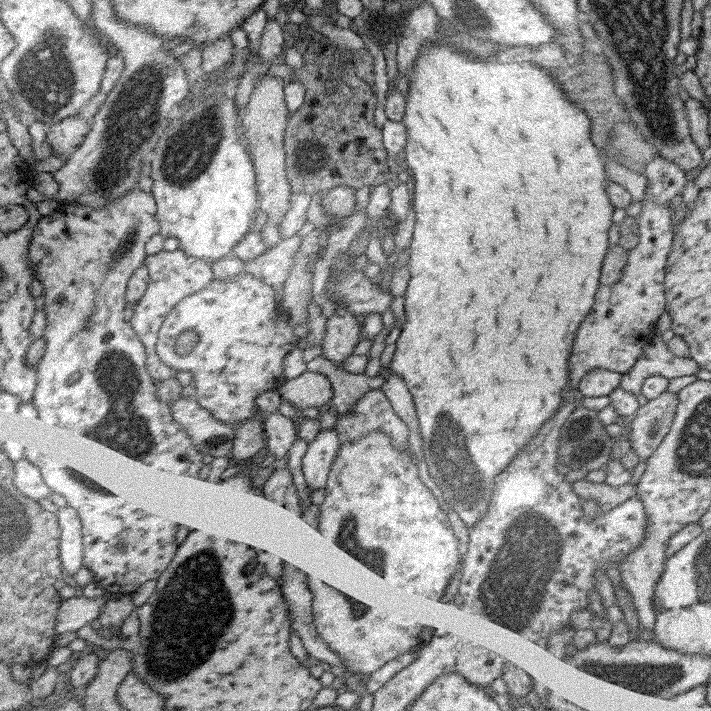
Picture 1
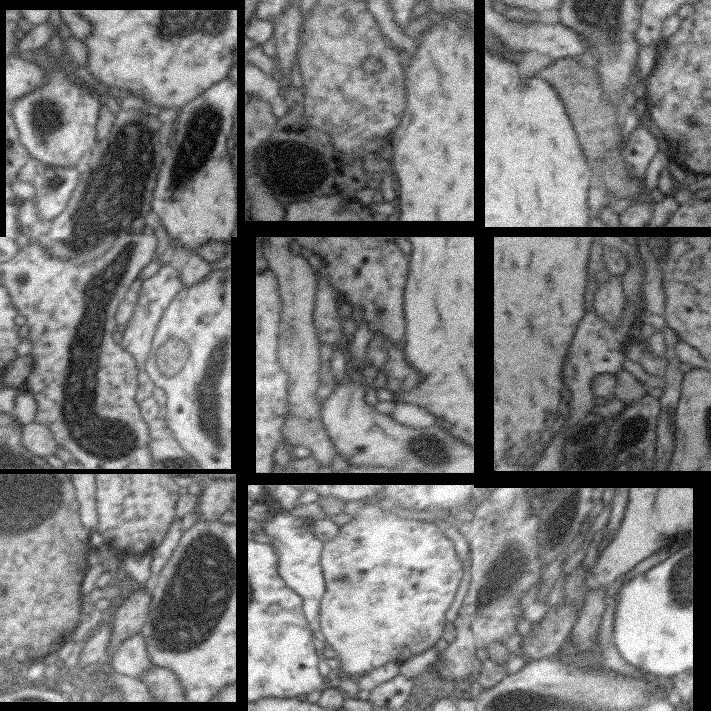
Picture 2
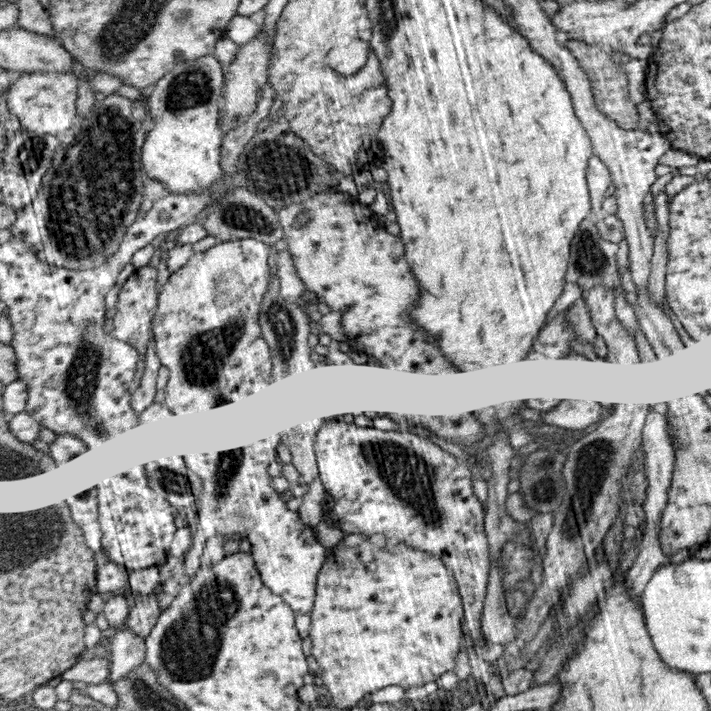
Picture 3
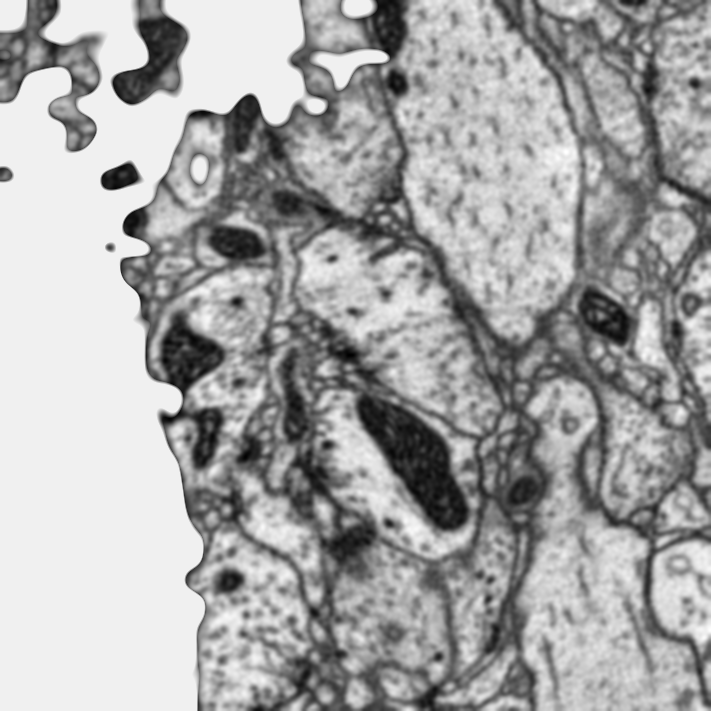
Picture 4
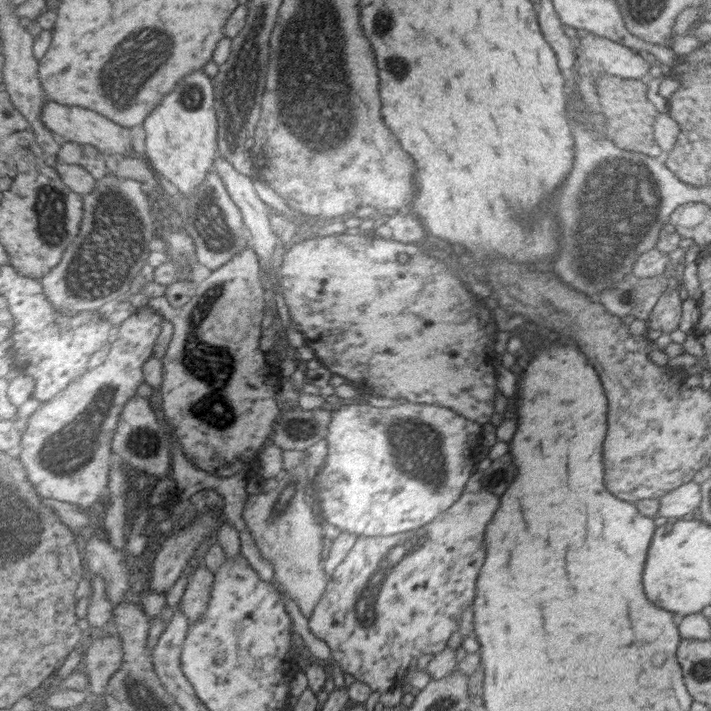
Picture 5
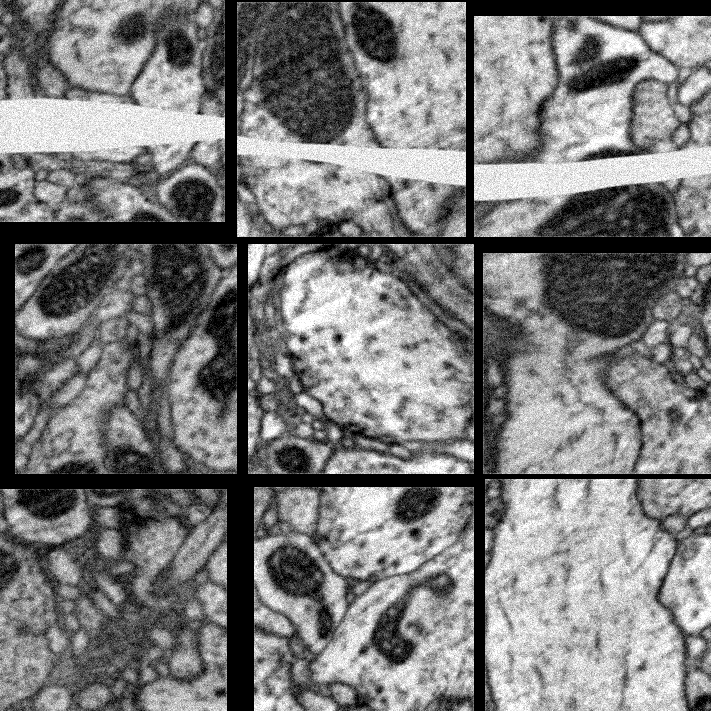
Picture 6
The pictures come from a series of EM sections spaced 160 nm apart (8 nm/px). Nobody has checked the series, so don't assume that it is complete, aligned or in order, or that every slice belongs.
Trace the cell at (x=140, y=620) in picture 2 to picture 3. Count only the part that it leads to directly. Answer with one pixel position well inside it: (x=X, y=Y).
(x=143, y=618)

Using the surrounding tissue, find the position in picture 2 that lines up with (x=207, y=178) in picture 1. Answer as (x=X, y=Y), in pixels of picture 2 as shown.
(x=200, y=210)

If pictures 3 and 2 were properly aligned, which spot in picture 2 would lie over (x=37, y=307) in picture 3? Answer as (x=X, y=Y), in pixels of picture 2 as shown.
(x=42, y=323)

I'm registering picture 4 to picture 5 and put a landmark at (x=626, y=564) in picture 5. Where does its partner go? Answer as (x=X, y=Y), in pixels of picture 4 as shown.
(x=637, y=576)

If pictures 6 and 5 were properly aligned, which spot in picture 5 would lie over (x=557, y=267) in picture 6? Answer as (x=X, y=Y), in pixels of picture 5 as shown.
(x=567, y=225)

